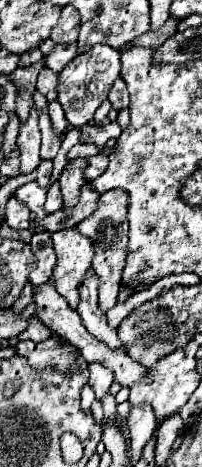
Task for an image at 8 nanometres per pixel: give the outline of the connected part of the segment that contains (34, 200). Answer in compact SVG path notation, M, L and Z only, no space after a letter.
M30 182L30 184L24 184L16 190L16 198L22 200L34 214L34 222L40 222L42 218L48 216L48 212L44 210L44 202L46 202L46 190L42 190L36 182Z

